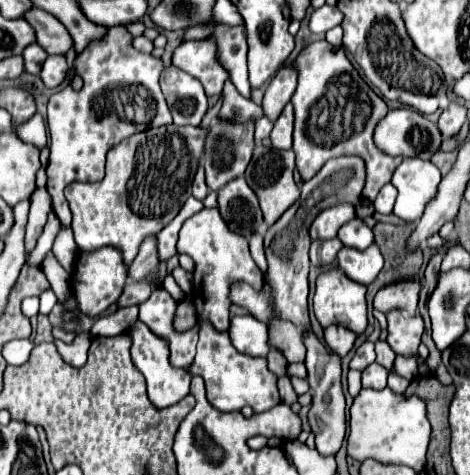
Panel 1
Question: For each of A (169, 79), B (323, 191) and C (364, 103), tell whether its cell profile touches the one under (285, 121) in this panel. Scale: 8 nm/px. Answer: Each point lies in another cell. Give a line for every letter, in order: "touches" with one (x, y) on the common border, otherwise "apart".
A: apart
B: apart
C: touches (294, 119)

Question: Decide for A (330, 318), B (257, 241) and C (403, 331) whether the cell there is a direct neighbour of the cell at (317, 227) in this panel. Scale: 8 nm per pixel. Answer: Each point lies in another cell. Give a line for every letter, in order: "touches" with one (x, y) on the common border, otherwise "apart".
A: apart
B: apart
C: apart

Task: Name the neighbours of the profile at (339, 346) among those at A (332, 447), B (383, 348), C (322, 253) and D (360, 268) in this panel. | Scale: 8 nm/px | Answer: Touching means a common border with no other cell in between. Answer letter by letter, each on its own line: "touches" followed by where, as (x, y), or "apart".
A: touches (334, 354)
B: apart
C: apart
D: apart

